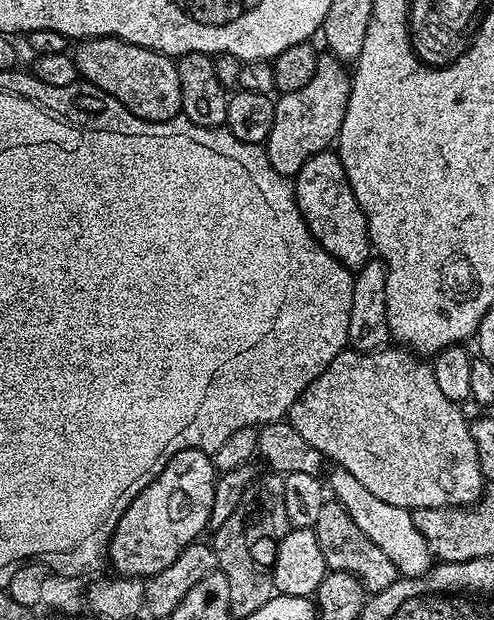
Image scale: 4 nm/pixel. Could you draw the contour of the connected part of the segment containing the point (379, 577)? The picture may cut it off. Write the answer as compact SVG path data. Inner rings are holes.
M327 499L319 511L319 519L315 519L312 528L319 539L319 551L323 551L326 570L334 573L350 573L359 579L366 594L372 595L391 587L391 583L399 580L395 563L383 555L383 547L375 547L359 527L355 527L355 519L335 500Z

